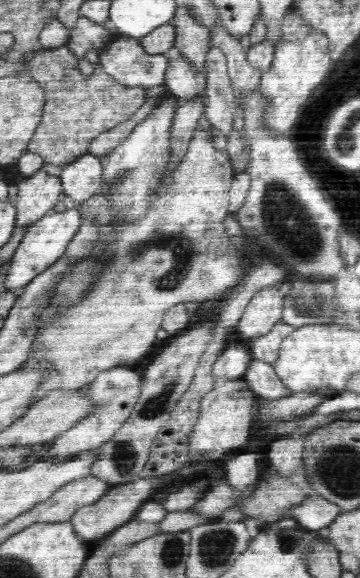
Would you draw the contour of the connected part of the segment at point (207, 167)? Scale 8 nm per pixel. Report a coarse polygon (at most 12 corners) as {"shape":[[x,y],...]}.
{"shape":[[208,129],[121,226],[83,302],[21,371],[31,401],[155,342],[174,304],[237,286],[235,178]]}

